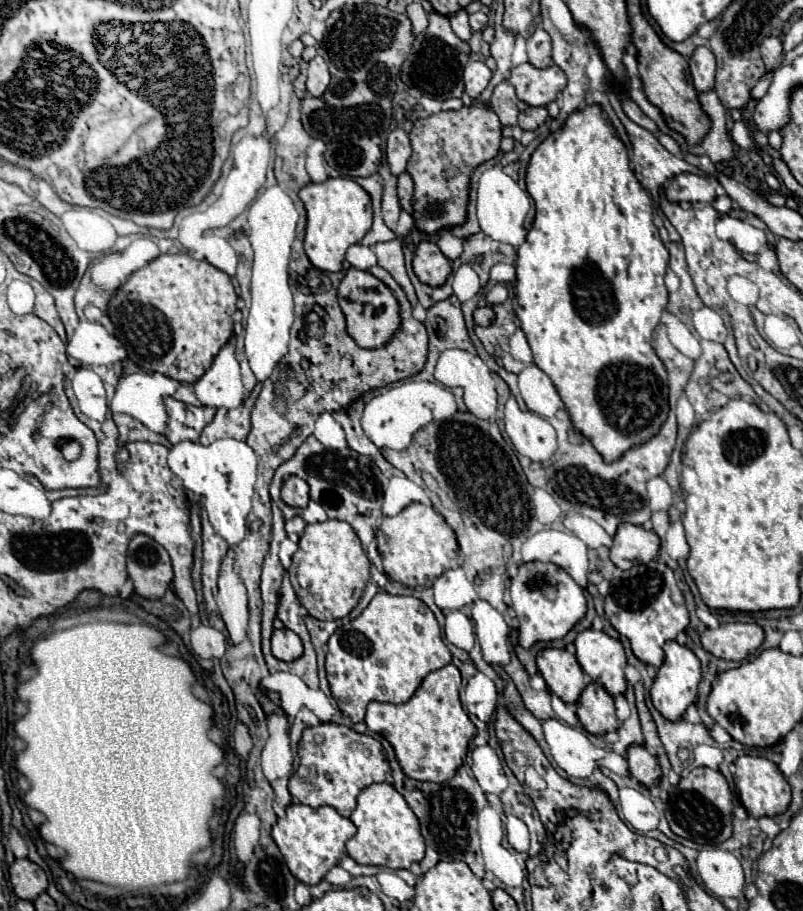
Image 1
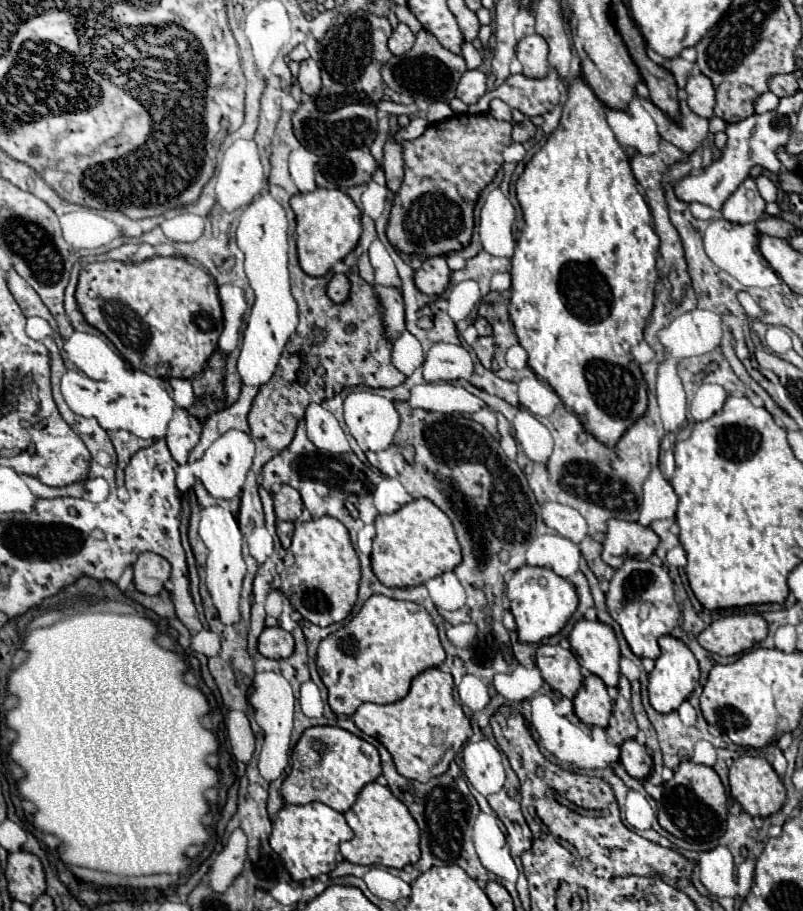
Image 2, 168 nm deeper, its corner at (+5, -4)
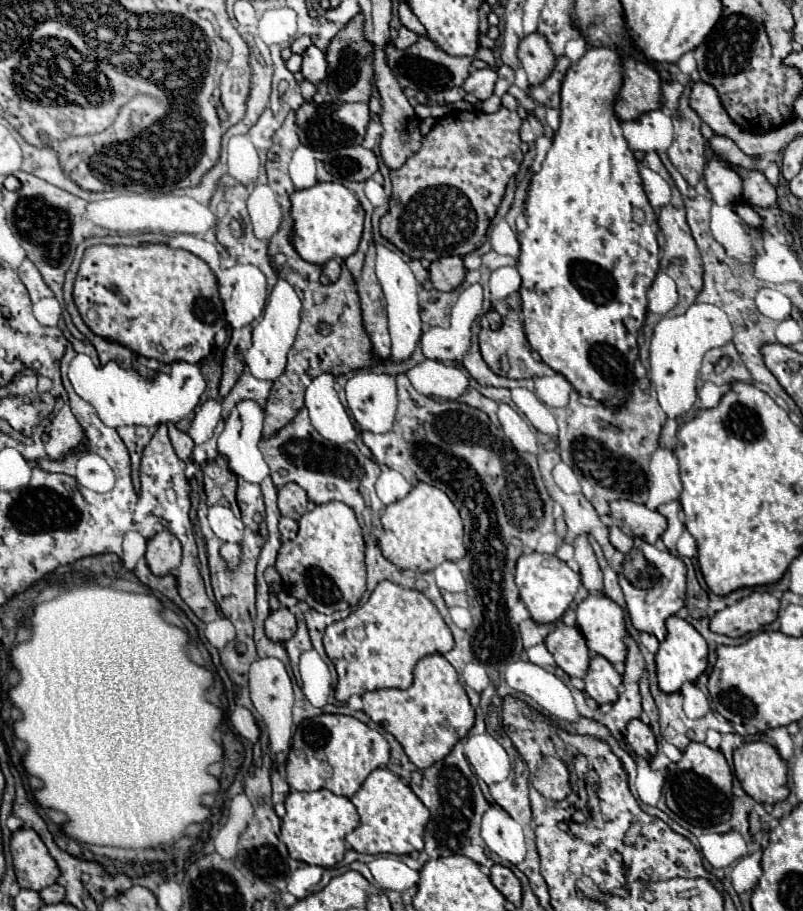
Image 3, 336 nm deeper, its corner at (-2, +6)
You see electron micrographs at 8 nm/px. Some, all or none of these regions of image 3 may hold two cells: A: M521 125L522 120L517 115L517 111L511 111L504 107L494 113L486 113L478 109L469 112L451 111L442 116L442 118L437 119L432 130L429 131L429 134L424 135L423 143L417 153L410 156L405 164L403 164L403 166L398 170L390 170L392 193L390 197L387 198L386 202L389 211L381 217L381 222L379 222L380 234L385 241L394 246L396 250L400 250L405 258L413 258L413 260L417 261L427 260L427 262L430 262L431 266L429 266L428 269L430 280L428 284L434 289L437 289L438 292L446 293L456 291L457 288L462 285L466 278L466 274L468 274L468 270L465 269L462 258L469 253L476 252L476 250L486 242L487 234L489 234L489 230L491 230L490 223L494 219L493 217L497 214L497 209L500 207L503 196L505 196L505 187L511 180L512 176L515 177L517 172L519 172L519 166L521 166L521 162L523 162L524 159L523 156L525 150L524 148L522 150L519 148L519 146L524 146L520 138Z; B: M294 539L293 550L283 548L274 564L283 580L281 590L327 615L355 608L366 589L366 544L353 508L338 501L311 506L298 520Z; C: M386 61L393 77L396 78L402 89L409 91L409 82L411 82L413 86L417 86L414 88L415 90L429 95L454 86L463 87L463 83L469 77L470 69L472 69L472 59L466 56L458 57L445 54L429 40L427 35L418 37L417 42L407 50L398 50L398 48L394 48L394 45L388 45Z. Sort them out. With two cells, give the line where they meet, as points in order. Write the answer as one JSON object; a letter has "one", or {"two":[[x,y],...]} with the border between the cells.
{"A":{"two":[[461,259],[457,255],[446,255],[435,259],[431,263]]},"B":"one","C":"one"}

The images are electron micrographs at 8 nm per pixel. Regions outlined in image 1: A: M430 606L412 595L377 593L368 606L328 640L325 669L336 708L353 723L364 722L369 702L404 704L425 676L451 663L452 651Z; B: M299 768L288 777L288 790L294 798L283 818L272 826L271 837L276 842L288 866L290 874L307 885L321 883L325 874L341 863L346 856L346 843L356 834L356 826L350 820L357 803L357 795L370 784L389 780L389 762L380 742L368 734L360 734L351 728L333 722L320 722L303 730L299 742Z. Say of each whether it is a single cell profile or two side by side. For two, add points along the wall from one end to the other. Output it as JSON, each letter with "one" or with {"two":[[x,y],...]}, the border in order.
{"A":"one","B":{"two":[[294,801],[299,801],[313,807],[332,805],[342,815],[349,817]]}}

